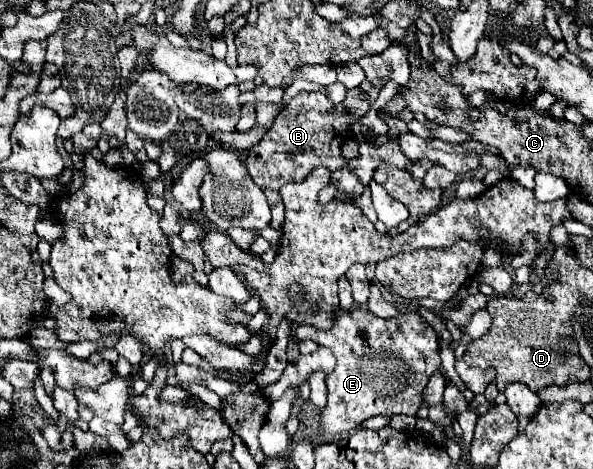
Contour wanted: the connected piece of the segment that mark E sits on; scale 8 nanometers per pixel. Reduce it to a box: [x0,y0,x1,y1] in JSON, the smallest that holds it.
[292,307,440,437]

